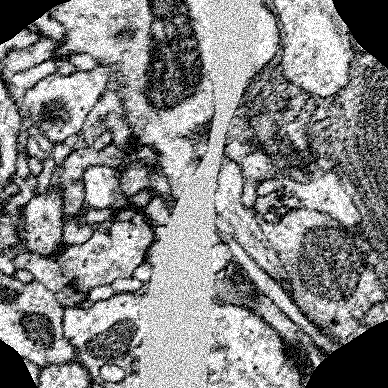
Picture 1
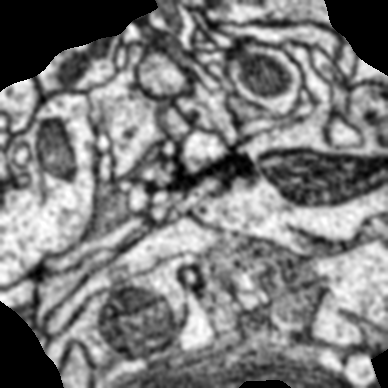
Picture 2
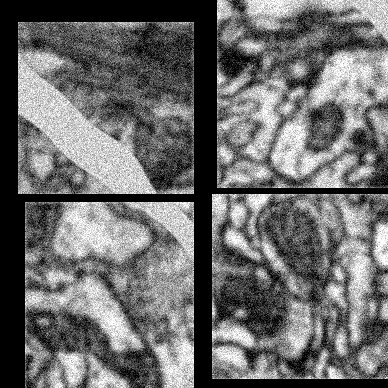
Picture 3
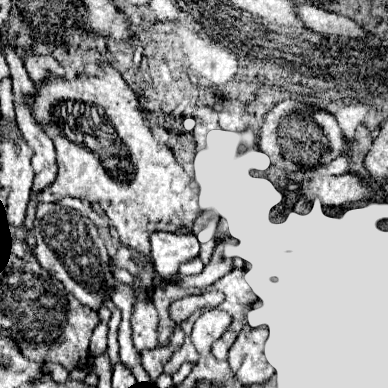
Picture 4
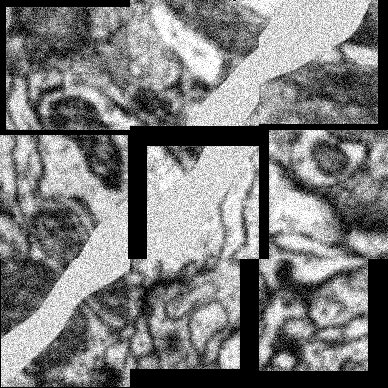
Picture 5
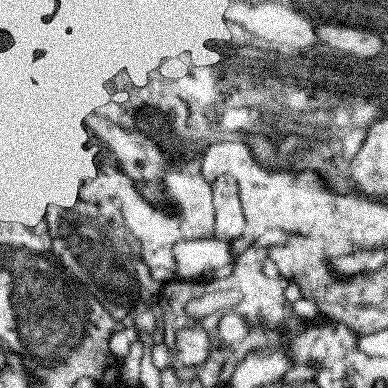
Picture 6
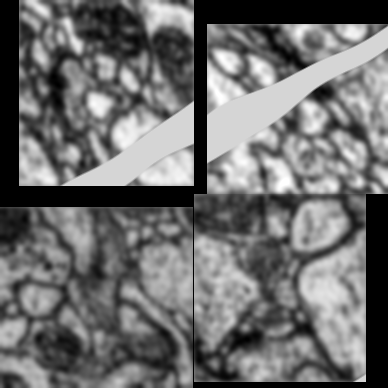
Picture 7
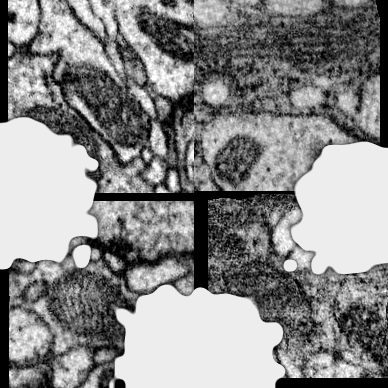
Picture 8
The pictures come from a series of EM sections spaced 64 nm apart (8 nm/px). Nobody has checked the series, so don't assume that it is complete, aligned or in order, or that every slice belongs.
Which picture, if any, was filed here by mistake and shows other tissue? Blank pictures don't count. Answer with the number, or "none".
7

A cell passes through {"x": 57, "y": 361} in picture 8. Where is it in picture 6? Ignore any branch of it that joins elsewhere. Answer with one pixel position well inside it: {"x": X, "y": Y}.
{"x": 260, "y": 369}

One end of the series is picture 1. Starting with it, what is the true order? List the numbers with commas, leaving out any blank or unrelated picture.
1, 2, 3, 4, 5, 6, 8

